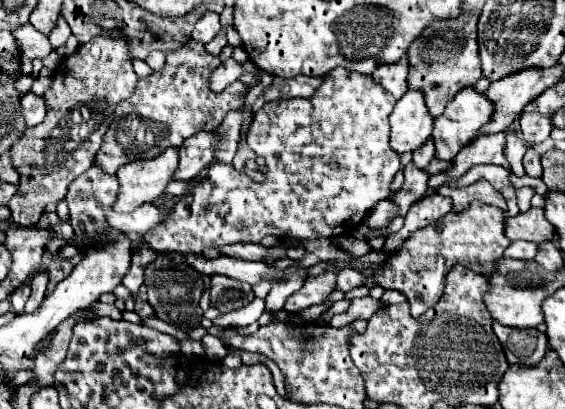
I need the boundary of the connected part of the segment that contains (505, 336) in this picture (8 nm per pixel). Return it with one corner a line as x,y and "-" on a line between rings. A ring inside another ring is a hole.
493,321
493,331
505,349
509,363
539,363
549,349
545,333
537,329
513,329

